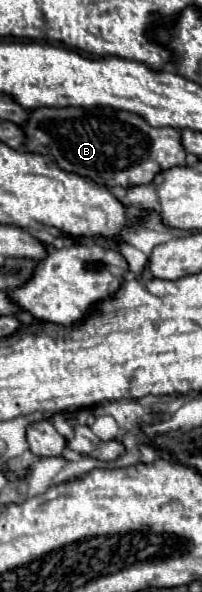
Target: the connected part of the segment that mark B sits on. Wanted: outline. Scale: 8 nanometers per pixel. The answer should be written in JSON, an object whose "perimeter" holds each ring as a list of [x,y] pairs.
{"perimeter":[[[42,107],[30,111],[30,121],[24,127],[26,149],[40,155],[56,157],[64,171],[86,175],[100,185],[136,187],[150,183],[158,173],[186,165],[180,131],[174,127],[152,127],[140,115],[116,111],[110,107]]]}

